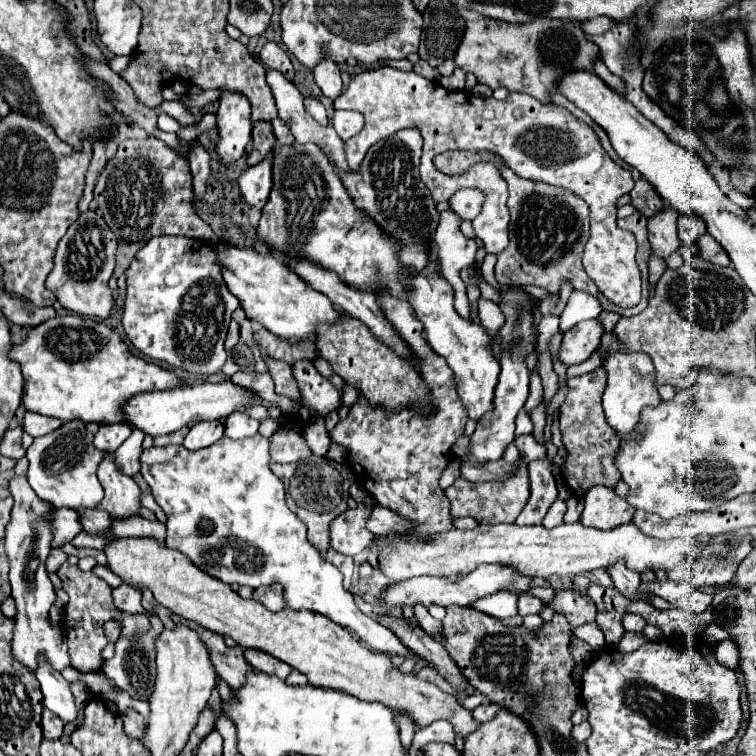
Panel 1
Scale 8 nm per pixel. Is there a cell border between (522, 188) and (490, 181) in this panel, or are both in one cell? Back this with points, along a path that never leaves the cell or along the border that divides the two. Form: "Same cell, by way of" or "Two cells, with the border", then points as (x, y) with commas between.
Two cells, with the border (460, 173), (476, 165), (477, 162), (487, 162), (499, 169), (500, 175), (507, 180), (509, 187), (507, 204), (511, 217), (509, 226)

